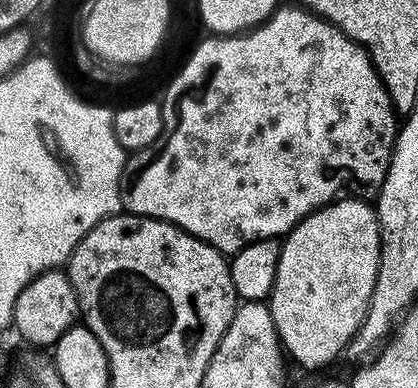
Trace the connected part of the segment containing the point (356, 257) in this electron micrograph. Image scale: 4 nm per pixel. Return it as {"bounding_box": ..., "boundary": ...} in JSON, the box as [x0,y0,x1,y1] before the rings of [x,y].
{"bounding_box":[270,199,380,369],"boundary":[[[337,199],[301,219],[283,238],[270,298],[274,327],[285,354],[291,360],[293,357],[304,369],[320,369],[330,364],[339,353],[343,354],[368,314],[379,270],[380,221],[375,208],[367,200]]]}

